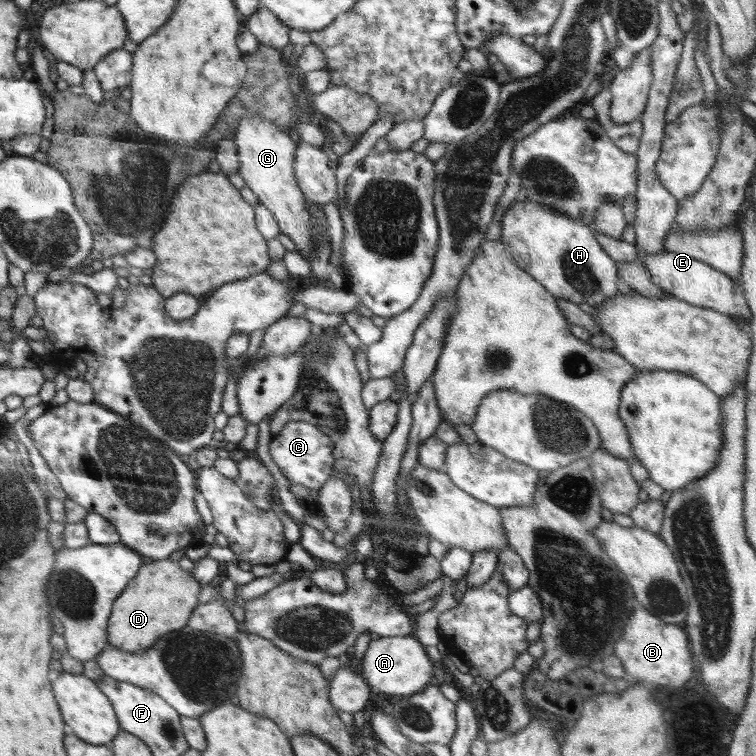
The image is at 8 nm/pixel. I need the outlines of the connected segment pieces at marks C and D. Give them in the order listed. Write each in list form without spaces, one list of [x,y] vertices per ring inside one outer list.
[[[294,421],[284,425],[284,428],[272,438],[269,447],[274,464],[294,485],[304,486],[310,491],[319,493],[333,472],[334,442],[309,422]]]
[[[176,557],[142,563],[136,576],[114,602],[109,616],[107,644],[126,652],[150,648],[160,637],[187,626],[192,612],[199,605],[200,583],[190,571],[180,567]]]

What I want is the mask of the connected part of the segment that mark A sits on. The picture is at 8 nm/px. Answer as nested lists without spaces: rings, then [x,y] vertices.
[[[412,635],[372,639],[362,662],[362,675],[373,690],[387,697],[403,697],[418,693],[433,677],[434,663],[425,646]]]

